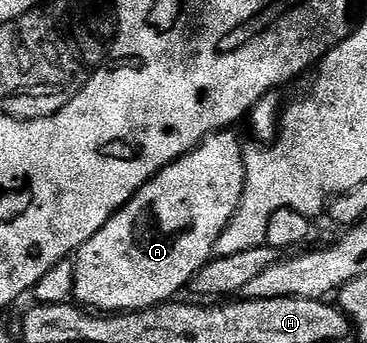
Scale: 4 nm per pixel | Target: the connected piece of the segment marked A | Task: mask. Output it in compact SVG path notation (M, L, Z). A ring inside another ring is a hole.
M230 129L219 131L217 134L210 134L204 142L194 146L185 156L178 158L173 164L169 164L161 172L157 172L142 186L138 192L121 207L112 218L107 221L99 231L95 233L87 243L74 255L75 263L75 297L74 301L84 308L90 308L95 312L105 314L128 314L134 310L151 310L154 306L162 306L164 302L170 302L183 289L190 287L195 281L197 272L210 261L215 252L215 245L225 232L229 220L237 212L237 208L243 199L243 189L245 188L245 164L243 163L244 143L239 143L239 138Z

